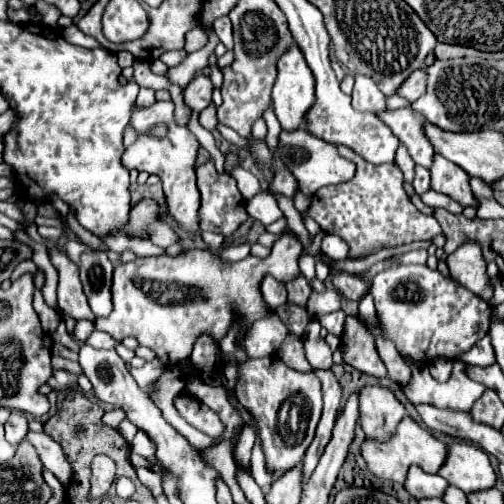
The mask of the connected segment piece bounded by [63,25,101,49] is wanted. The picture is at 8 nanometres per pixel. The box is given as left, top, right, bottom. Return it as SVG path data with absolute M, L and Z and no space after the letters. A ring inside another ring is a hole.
M71 25L69 29L65 29L65 31L63 31L63 39L65 39L65 41L71 41L71 43L75 43L75 45L79 45L79 47L85 47L85 49L87 49L87 47L89 47L89 49L101 47L101 45L97 43L97 39L85 35L77 25Z

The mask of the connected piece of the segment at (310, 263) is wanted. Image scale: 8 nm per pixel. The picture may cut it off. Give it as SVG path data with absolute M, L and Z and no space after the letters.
M303 255L303 257L299 259L299 269L301 269L301 273L305 275L307 283L311 283L311 281L315 279L315 259L313 259L313 257Z

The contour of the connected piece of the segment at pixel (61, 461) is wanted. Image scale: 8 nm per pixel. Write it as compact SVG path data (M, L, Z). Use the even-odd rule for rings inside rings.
M29 431L27 439L37 449L43 469L51 471L59 479L59 483L63 487L67 487L71 481L71 467L69 467L67 459L63 457L63 449L51 437L47 437L45 432Z

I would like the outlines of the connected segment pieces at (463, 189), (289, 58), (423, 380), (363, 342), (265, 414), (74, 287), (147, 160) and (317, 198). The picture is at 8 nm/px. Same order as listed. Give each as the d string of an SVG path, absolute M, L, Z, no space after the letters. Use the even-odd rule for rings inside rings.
M435 155L435 167L431 167L431 189L455 199L461 207L479 207L479 201L469 187L467 173L439 155Z
M293 45L277 63L277 79L271 91L273 99L273 111L281 123L283 131L297 131L301 127L307 127L307 113L315 103L315 79L307 63L303 61L303 53L299 53L297 45Z
M455 359L449 381L437 383L427 373L425 365L411 365L413 379L403 393L411 403L427 403L437 409L469 411L471 405L479 399L479 383L467 377L467 363Z
M347 315L345 331L341 337L341 349L343 349L343 361L347 365L373 377L387 377L387 369L383 361L379 361L375 349L375 339L359 317Z
M277 357L251 359L239 367L239 383L235 387L239 403L257 417L259 439L269 475L275 479L291 471L303 459L313 441L315 427L321 417L321 385L315 373L299 373L283 365Z
M55 249L49 251L49 257L51 257L51 263L55 265L55 269L59 271L57 303L59 303L61 311L65 311L67 315L71 315L75 319L93 321L95 315L91 313L91 309L87 305L87 299L85 299L85 293L81 289L77 265L65 253L59 253Z
M155 101L149 107L139 107L133 105L131 111L131 121L129 125L135 129L137 133L137 141L133 145L129 145L123 153L123 165L127 169L133 169L137 163L137 171L145 171L145 173L153 173L161 179L163 183L163 191L165 191L165 209L167 215L177 221L177 225L193 235L199 233L199 189L195 185L195 159L197 159L197 149L199 149L199 141L195 139L195 135L187 129L175 123L173 117L173 103L171 101ZM155 125L167 125L167 135L165 137L155 137L151 131Z
M339 145L337 149L345 159L349 159L357 165L355 177L347 183L327 185L327 187L317 189L311 197L309 209L305 213L301 213L301 217L303 219L311 217L319 223L321 231L339 235L349 245L349 255L347 255L349 259L365 259L365 257L369 257L369 255L373 255L381 249L393 249L397 245L405 245L405 243L411 243L411 241L417 241L417 239L433 239L435 235L441 233L441 225L433 217L419 213L417 207L411 203L409 195L403 189L403 173L397 165L371 165L371 163L363 161L363 157L359 157L353 149L347 149L343 145Z

